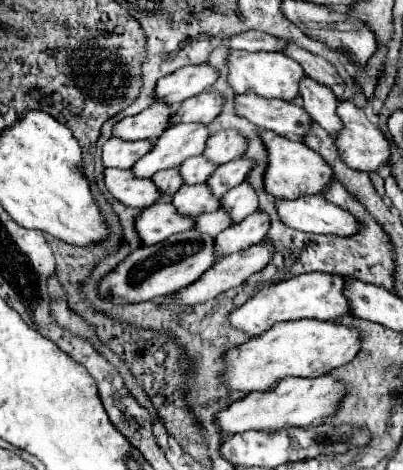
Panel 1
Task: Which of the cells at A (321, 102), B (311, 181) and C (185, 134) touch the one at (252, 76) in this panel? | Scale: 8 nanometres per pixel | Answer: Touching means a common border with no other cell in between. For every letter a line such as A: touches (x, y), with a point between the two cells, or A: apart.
A: touches (298, 84)
B: apart
C: apart

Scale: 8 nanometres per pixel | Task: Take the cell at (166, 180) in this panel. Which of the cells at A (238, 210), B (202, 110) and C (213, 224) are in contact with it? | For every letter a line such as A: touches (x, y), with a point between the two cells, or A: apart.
A: apart
B: apart
C: apart

